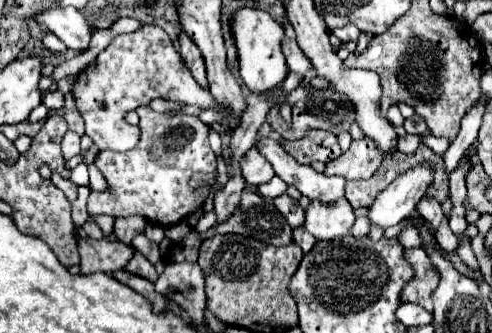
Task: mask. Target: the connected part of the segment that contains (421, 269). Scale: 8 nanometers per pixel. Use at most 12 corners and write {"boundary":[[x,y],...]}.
{"boundary":[[421,248],[407,250],[415,278],[401,300],[433,310],[439,270]]}

